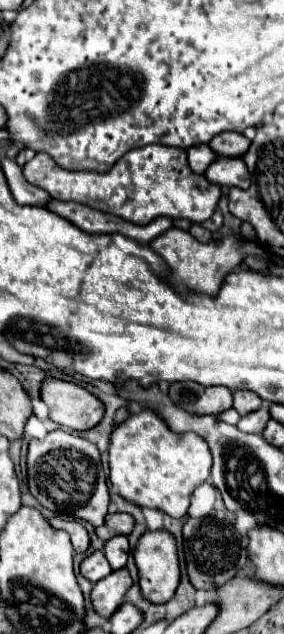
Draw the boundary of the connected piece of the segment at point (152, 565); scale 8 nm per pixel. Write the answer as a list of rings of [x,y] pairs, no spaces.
[[[147,530],[139,538],[133,556],[139,570],[139,586],[143,596],[153,604],[169,602],[179,586],[179,556],[175,536],[169,530]]]

